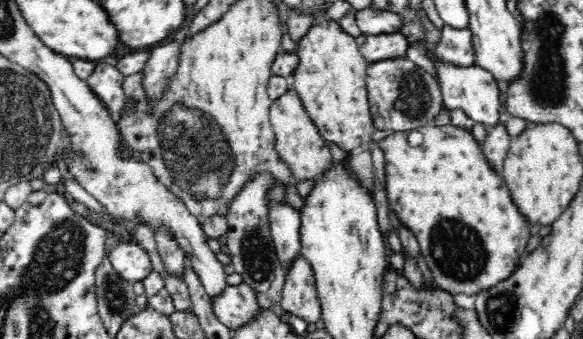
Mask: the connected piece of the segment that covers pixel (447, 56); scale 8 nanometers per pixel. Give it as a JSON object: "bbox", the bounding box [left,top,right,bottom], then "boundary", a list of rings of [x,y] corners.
{"bbox":[435,25,475,67],"boundary":[[[444,25],[440,41],[435,46],[435,54],[441,58],[463,67],[472,66],[475,50],[470,29],[455,29]]]}

